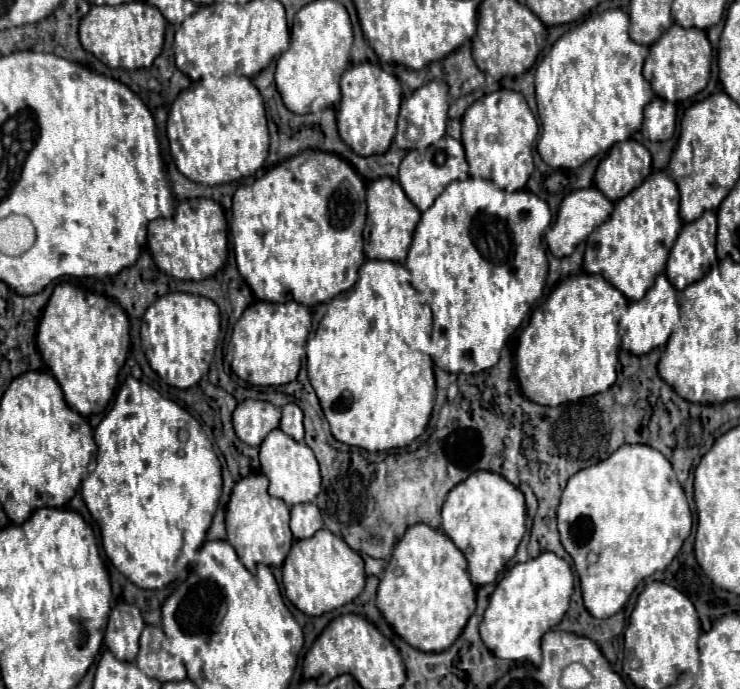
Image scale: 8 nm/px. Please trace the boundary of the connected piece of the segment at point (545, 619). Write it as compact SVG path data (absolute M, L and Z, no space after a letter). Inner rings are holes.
M545 552L525 564L515 564L489 598L489 606L481 622L483 644L497 658L513 660L519 664L529 662L533 666L541 664L541 638L561 622L569 608L571 594L571 566L553 552Z

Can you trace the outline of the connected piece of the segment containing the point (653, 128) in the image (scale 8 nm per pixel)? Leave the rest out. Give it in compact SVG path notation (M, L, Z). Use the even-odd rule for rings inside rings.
M655 98L645 108L645 120L641 132L651 142L665 142L673 136L677 122L677 110L671 102Z

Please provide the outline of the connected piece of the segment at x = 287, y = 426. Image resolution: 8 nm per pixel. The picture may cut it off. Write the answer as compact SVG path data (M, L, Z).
M287 404L283 410L283 418L281 418L281 430L291 436L297 442L303 442L305 438L305 430L303 430L303 412L297 404Z

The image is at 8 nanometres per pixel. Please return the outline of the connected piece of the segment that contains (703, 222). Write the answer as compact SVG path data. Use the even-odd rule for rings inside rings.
M705 212L695 222L689 222L683 226L683 230L679 232L679 238L671 248L671 254L667 260L667 272L665 272L669 276L669 282L675 286L675 290L683 290L689 284L701 280L701 276L705 276L705 272L709 272L709 268L717 264L715 234L717 234L717 218L713 212Z

